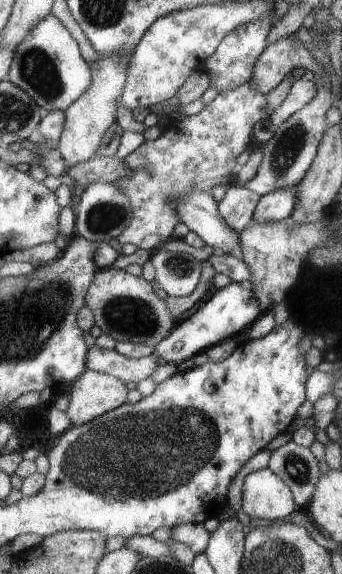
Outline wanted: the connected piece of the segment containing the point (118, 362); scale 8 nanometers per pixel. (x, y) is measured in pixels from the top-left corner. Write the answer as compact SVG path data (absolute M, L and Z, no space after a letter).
M96 343L87 357L87 370L105 373L126 383L139 383L150 377L159 368L162 360L153 354L145 358L131 358L115 349L102 349Z

